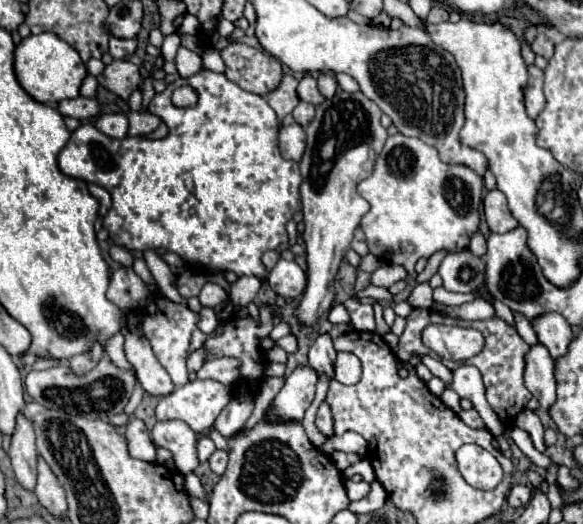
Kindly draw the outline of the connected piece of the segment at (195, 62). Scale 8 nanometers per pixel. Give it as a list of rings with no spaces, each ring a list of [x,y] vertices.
[[[181,46],[181,48],[177,50],[177,60],[175,60],[175,64],[177,64],[179,76],[181,76],[181,78],[189,78],[189,76],[193,76],[193,74],[197,74],[197,72],[201,70],[201,56],[195,54],[193,50]]]

